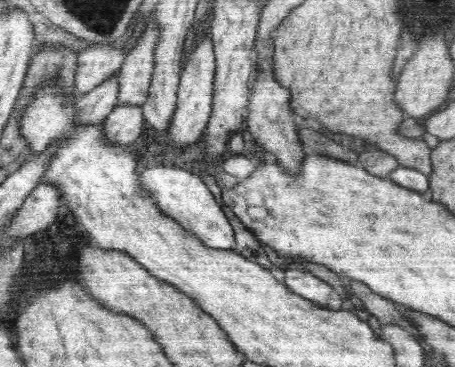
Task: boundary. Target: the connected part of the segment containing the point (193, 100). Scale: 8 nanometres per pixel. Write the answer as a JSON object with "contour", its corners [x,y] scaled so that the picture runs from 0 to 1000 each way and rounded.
{"contour":[[[446,98],[442,114],[424,142],[411,153],[404,185],[396,207],[391,234],[389,286],[374,349],[367,354],[369,392],[385,403],[407,403],[424,390],[437,390],[442,365],[457,343],[470,256],[473,144],[466,104]]]}

